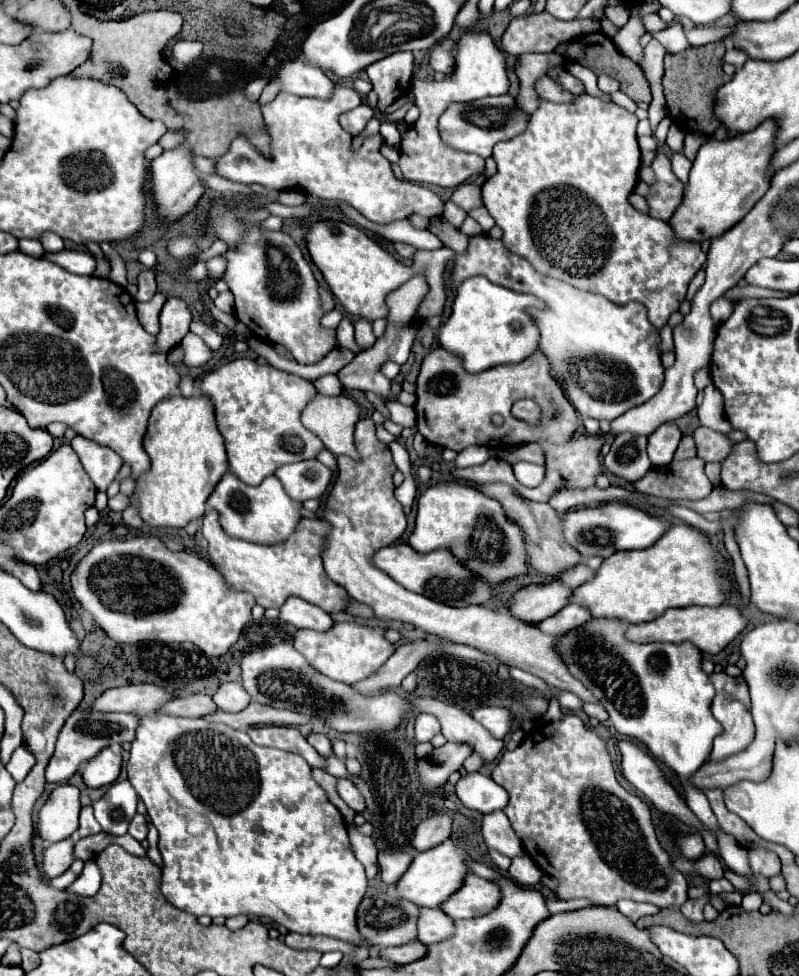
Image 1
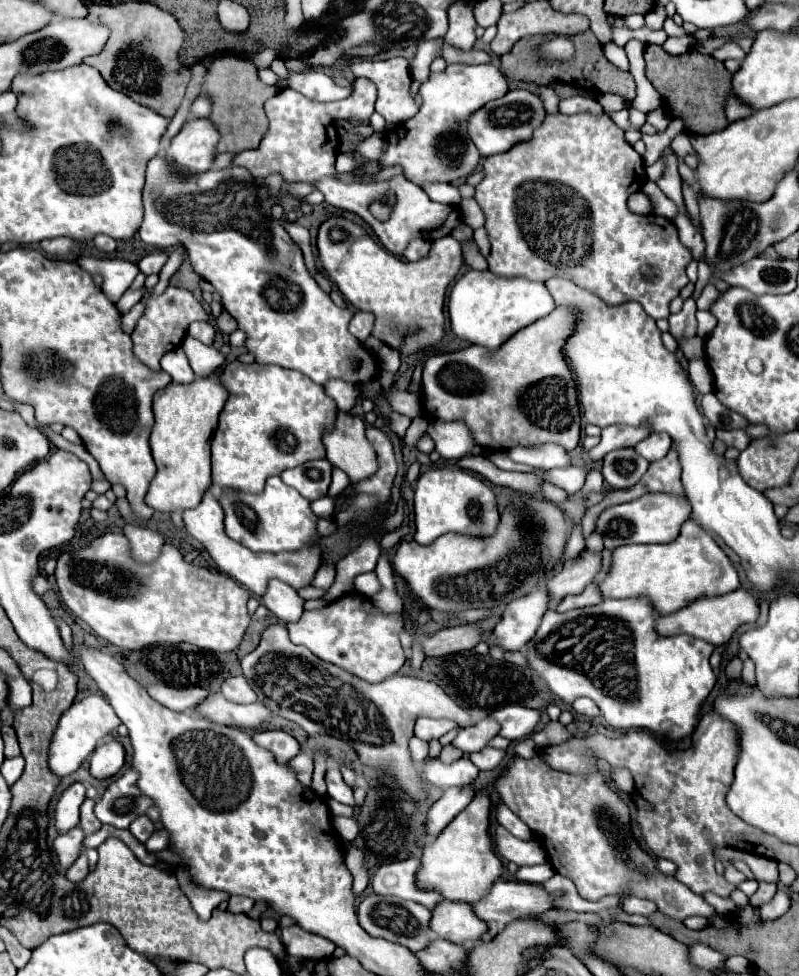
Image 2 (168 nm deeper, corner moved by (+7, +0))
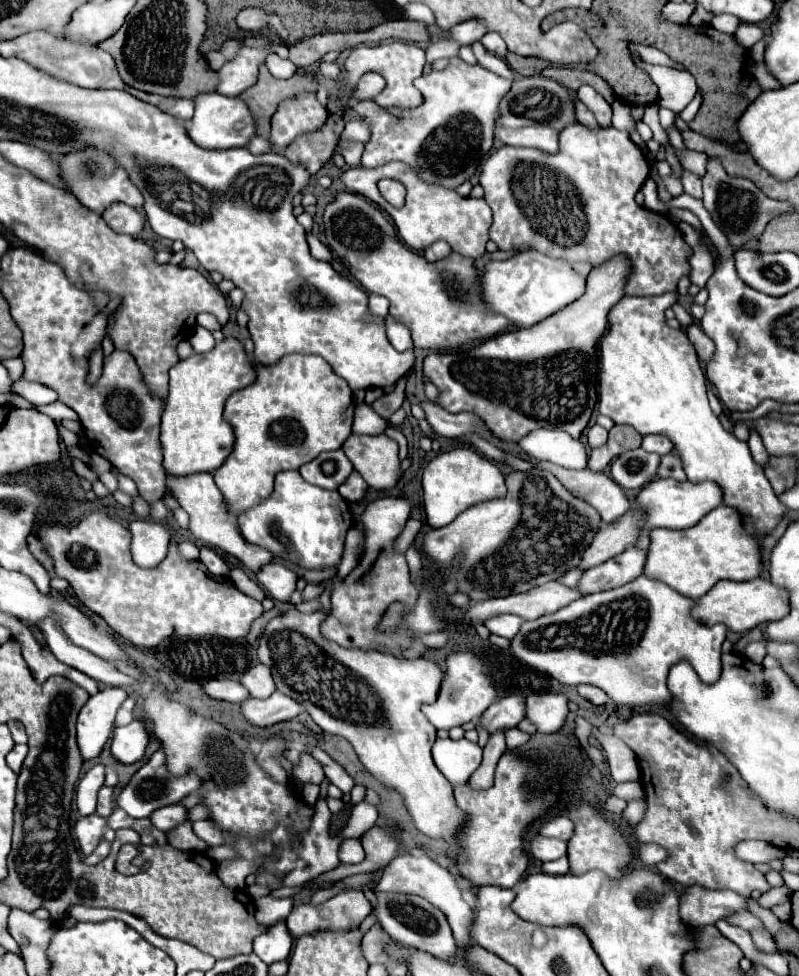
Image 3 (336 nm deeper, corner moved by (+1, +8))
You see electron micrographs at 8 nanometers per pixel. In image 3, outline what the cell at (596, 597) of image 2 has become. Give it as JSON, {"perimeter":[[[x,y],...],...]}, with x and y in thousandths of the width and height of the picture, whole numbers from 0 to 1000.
{"perimeter":[[[785,561],[782,566],[772,568],[770,572],[762,572],[752,580],[737,582],[730,588],[722,602],[730,609],[742,609],[742,607],[755,607],[762,602],[780,600],[790,596],[792,590],[802,590],[807,574],[810,574],[810,564]]]}

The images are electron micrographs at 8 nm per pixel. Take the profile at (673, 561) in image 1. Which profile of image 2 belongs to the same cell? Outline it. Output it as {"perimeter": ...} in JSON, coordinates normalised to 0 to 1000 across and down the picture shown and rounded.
{"perimeter":[[[860,533],[850,549],[835,557],[775,559],[767,564],[765,582],[750,596],[755,613],[810,613],[825,631],[852,625],[877,611],[905,611],[925,602],[925,590],[907,566],[870,535]]]}

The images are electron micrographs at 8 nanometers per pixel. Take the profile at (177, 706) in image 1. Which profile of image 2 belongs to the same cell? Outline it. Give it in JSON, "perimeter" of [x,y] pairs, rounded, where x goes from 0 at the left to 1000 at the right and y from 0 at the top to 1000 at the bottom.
{"perimeter":[[[264,711],[259,713],[259,717],[249,719],[242,730],[247,730],[249,734],[272,740],[272,742],[282,742],[282,744],[297,744],[297,746],[324,746],[327,740],[337,734],[337,727],[327,721],[294,721],[282,717],[277,711]]]}

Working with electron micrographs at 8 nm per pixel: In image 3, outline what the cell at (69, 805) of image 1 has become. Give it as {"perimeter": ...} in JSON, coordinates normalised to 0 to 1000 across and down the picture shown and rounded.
{"perimeter":[[[116,785],[96,803],[96,828],[101,836],[111,836],[121,826],[121,811],[131,801],[131,785]]]}

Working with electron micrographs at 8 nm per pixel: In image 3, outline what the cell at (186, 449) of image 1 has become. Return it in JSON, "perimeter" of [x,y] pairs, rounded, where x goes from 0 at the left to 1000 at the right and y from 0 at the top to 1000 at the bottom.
{"perimeter":[[[282,346],[269,352],[269,357],[259,363],[242,363],[232,369],[224,369],[212,379],[212,406],[202,428],[202,455],[204,455],[204,477],[207,484],[232,488],[239,484],[267,484],[287,463],[292,461],[294,447],[287,432],[279,428],[279,414],[294,402],[319,391],[319,373],[309,365],[304,352],[297,346]]]}

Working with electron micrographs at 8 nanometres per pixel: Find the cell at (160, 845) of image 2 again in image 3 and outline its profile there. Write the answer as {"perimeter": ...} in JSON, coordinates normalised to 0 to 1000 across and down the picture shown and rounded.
{"perimeter":[[[239,842],[224,844],[217,852],[209,855],[209,861],[212,861],[214,867],[219,867],[219,869],[224,869],[224,871],[247,871],[247,873],[257,873],[257,869],[259,869],[259,865],[257,865],[252,859],[247,859],[247,857],[242,855]]]}

